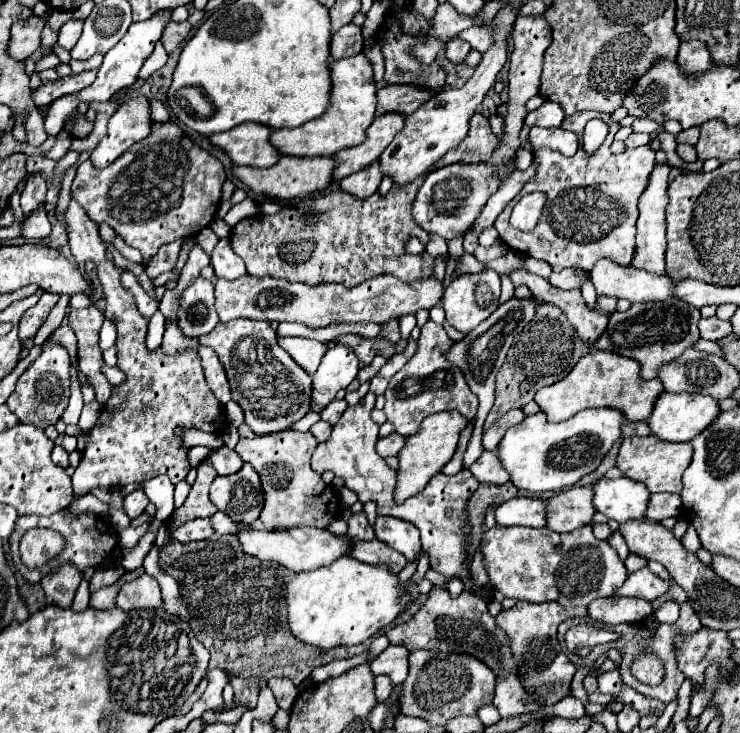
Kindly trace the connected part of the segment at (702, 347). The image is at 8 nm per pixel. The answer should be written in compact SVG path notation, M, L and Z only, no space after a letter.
M699 339L698 342L693 346L695 350L703 351L706 353L715 354L719 357L723 357L723 352L719 349L719 345L716 342L709 340Z

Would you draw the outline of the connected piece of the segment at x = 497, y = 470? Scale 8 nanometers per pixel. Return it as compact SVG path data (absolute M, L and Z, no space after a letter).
M485 451L469 469L479 483L503 485L509 481L509 473L499 465L499 459L493 451Z

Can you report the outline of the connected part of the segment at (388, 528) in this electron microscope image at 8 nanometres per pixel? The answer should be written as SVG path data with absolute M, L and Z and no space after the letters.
M377 517L373 529L379 541L387 543L389 547L405 555L409 563L417 561L417 557L423 553L421 541L419 541L419 529L409 521L393 519L393 517Z

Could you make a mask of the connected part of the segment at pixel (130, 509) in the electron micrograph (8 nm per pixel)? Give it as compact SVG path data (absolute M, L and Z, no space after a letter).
M141 489L133 491L133 493L131 493L131 495L127 495L127 497L125 497L125 501L123 501L125 515L127 515L129 519L139 517L139 515L145 511L147 503L149 503L149 499L147 499L147 495L145 495Z

